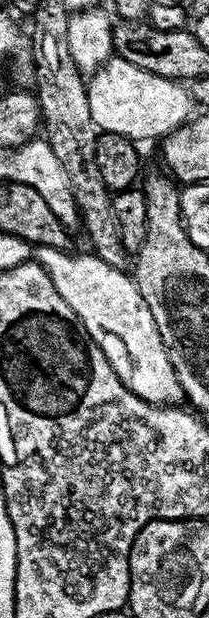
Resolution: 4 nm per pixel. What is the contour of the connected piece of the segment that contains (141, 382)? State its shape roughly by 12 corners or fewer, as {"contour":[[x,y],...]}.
{"contour":[[38,245],[63,303],[117,378],[153,405],[183,397],[128,272]]}

